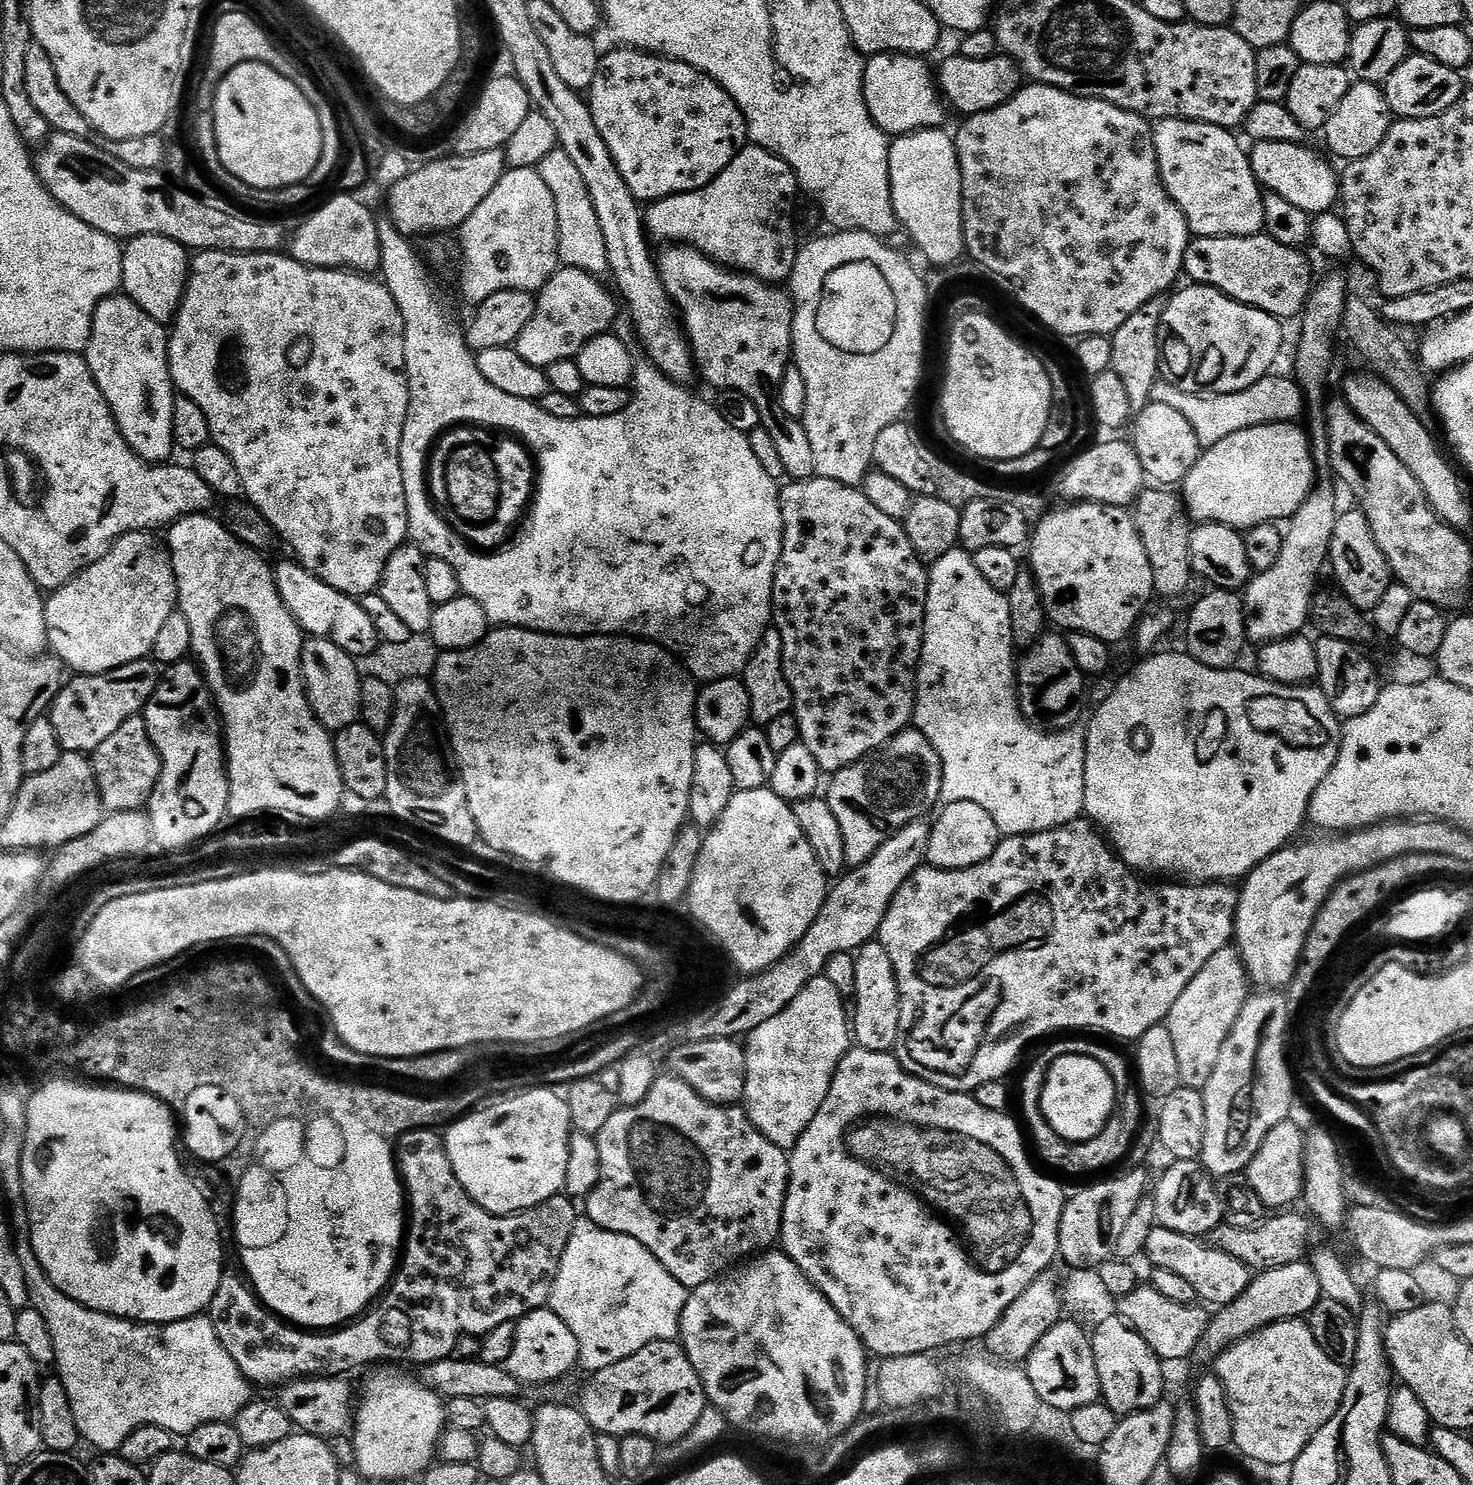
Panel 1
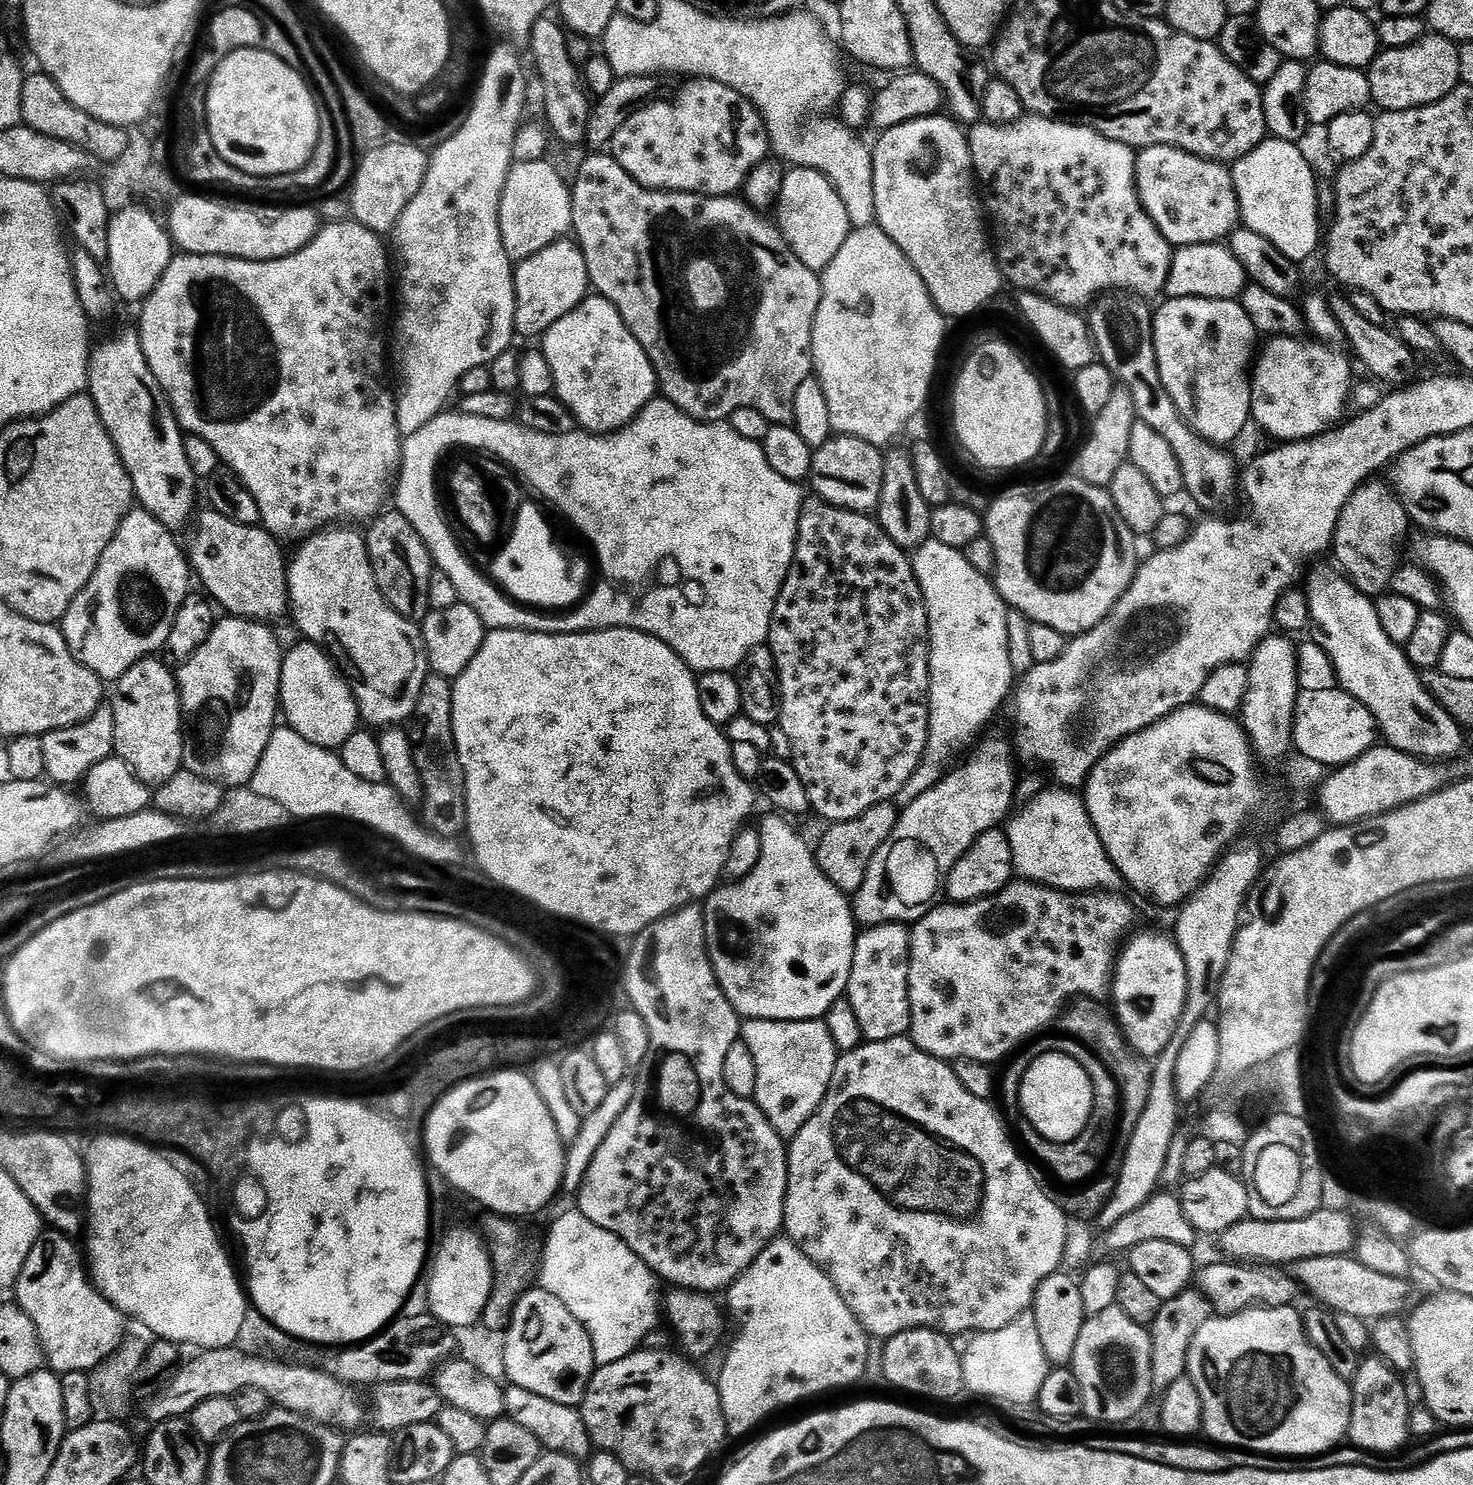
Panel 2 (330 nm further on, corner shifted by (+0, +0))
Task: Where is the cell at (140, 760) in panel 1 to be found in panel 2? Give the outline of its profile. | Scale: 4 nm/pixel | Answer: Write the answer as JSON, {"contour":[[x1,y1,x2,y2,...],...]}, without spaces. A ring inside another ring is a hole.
{"contour":[[160,658,139,660,130,666,130,670,126,670,126,674,115,681,113,688,116,689,110,692,116,735,115,755,121,756,135,776,149,786,170,782,170,778,174,778,174,774,184,767,186,739,177,673,163,659,156,659]]}

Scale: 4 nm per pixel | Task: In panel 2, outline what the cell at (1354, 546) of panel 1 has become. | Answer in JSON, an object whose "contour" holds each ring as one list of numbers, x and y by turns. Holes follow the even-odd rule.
{"contour":[[1372,478,1361,484,1348,499,1338,518,1334,553,1336,552,1337,562,1345,568,1341,569,1359,592,1375,598,1389,591,1388,583,1398,567,1398,559,1392,553,1392,543,1409,524,1408,512,1396,495,1393,485,1388,482,1383,484,1380,478]]}

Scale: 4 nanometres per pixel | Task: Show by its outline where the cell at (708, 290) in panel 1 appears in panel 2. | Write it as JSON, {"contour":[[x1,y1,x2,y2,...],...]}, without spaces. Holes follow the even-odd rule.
{"contour":[[588,154,584,161,580,164,580,169,576,172,576,184,571,185,572,190,572,232,574,239,579,244,582,254,586,258,586,266,588,267,589,285,599,295,605,296,612,305,618,310,618,314,622,314,622,318,626,322,626,326,630,326,630,330,634,334,634,338,638,338,638,342,642,346,642,350,646,350,646,354,650,358,650,362,656,371,656,382,659,391,662,393,663,399,668,400,674,406,678,406,688,416,692,416,695,420,703,420,705,422,724,422,734,414,734,410,742,410,742,406,750,406,754,410,762,410,762,414,766,414,766,418,773,424,792,424,794,418,794,397,798,386,802,386,802,382,806,382,808,376,813,375,812,366,812,331,814,330,814,318,818,314,818,306,820,305,820,276,810,271,800,259,794,254,794,250,790,250,790,246,786,242,786,238,780,233,779,227,771,219,767,220,763,211,757,210,743,198,737,198,735,195,730,196,699,196,693,192,655,192,653,188,643,188,638,181,630,174,626,174,626,170,616,161,616,157,611,154]]}

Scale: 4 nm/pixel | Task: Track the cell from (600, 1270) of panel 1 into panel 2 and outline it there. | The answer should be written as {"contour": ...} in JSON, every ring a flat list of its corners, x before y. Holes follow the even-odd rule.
{"contour":[[578,1210,571,1211,562,1213,548,1232,538,1284,582,1322,590,1334,597,1365,613,1364,637,1351,655,1330,658,1308,652,1305,652,1291,658,1277,622,1238,594,1226]]}

